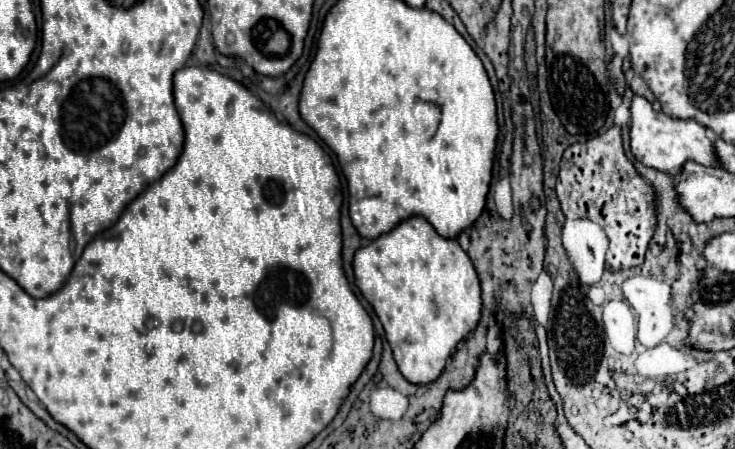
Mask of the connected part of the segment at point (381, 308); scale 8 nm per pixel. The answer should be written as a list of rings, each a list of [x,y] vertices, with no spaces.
[[[412,216],[354,254],[354,276],[362,296],[378,314],[402,376],[412,384],[434,382],[452,352],[478,324],[480,280],[458,240],[440,236],[434,226]]]

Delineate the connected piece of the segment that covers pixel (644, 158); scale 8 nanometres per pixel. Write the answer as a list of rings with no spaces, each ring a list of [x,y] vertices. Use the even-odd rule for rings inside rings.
[[[634,96],[632,104],[630,104],[630,150],[636,156],[636,160],[640,160],[646,166],[652,166],[660,172],[666,172],[670,176],[680,174],[680,166],[688,160],[694,160],[702,166],[714,166],[716,162],[716,154],[712,150],[712,142],[706,134],[706,128],[700,126],[698,122],[692,120],[676,120],[666,116],[664,112],[654,112],[652,104],[642,98],[642,96]]]

